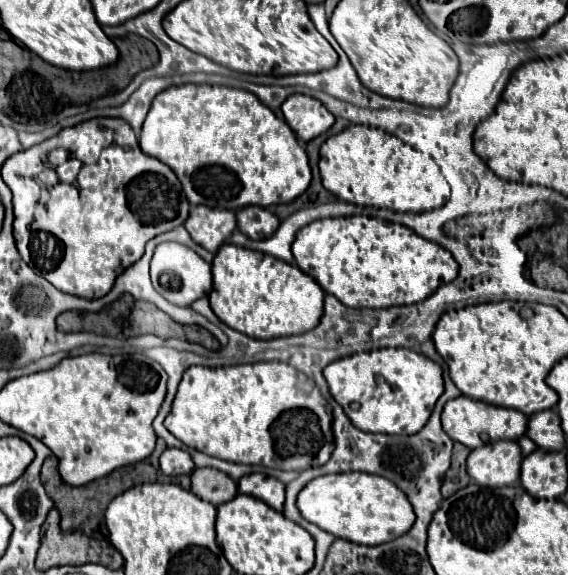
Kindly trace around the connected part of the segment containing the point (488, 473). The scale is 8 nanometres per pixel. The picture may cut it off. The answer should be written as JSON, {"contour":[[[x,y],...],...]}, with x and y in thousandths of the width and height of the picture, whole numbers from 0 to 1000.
{"contour":[[[875,767],[833,781],[822,795],[822,823],[854,847],[889,847],[914,833],[917,777],[910,767]]]}

